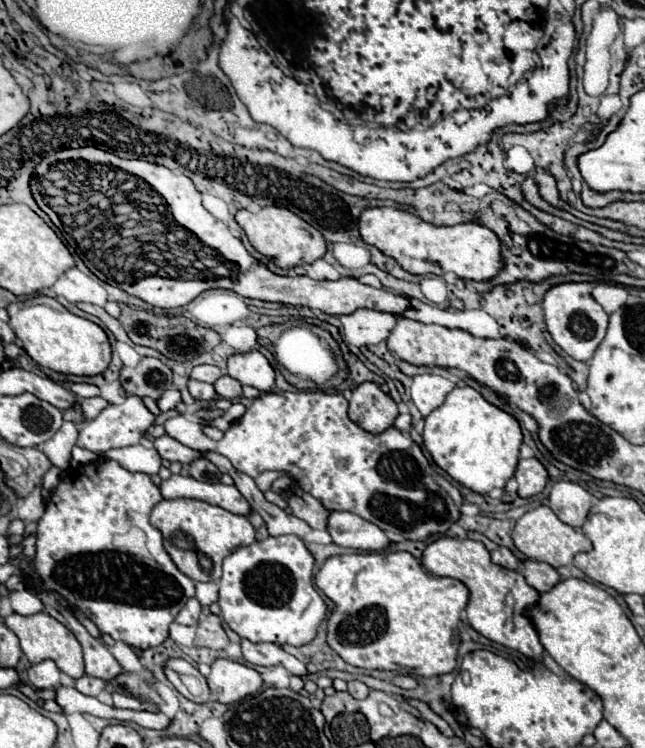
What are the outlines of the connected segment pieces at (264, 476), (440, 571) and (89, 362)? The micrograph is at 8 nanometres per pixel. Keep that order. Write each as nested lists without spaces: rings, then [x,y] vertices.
[[[266,471],[266,473],[260,473],[260,475],[256,477],[256,485],[258,485],[258,487],[260,487],[260,491],[264,493],[264,491],[268,491],[268,489],[270,489],[272,481],[274,481],[274,479],[278,479],[280,475],[284,475],[284,473],[278,473],[278,471]]]
[[[438,537],[436,541],[428,543],[422,553],[422,565],[432,573],[440,577],[452,577],[462,581],[468,591],[468,623],[486,639],[496,641],[508,649],[520,651],[526,657],[532,657],[534,661],[542,659],[542,643],[538,641],[538,635],[530,623],[530,619],[522,617],[522,611],[536,603],[538,591],[534,587],[528,587],[526,579],[518,571],[510,571],[506,567],[500,567],[492,563],[490,551],[484,547],[484,543],[474,539],[458,539],[458,537]]]
[[[30,297],[8,305],[10,327],[22,341],[22,349],[40,365],[64,375],[98,375],[110,363],[110,343],[96,323],[70,313],[52,297]]]

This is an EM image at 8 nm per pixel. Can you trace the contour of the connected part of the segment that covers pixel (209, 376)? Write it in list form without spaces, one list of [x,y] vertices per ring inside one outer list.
[[[198,365],[192,369],[190,377],[204,381],[204,383],[216,383],[216,379],[220,379],[224,373],[216,367],[216,365]]]

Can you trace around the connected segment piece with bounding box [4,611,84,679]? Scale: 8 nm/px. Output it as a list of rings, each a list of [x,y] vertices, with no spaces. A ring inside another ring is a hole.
[[[36,613],[30,617],[24,615],[10,615],[4,619],[6,625],[18,635],[20,639],[20,647],[24,651],[24,655],[28,657],[30,663],[40,663],[44,659],[52,659],[60,671],[64,671],[66,675],[70,675],[72,679],[78,679],[84,675],[84,657],[82,657],[82,647],[78,643],[78,639],[72,635],[70,629],[66,629],[60,621],[56,621],[54,617],[50,617],[48,613]]]

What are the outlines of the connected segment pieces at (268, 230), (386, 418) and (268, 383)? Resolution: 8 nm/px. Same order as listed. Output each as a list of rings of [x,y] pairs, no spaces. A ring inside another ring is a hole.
[[[270,205],[262,207],[256,213],[252,213],[248,209],[242,209],[242,211],[236,213],[236,221],[244,229],[244,233],[248,235],[250,243],[262,255],[272,259],[282,269],[312,263],[312,261],[324,257],[324,253],[326,253],[326,241],[320,235],[320,231],[316,227],[312,227],[310,223],[306,223],[304,219],[300,219],[296,213],[284,209],[284,207]]]
[[[360,383],[352,391],[348,415],[368,433],[382,433],[394,423],[398,407],[376,383]]]
[[[260,351],[228,357],[228,375],[242,385],[252,385],[260,391],[270,391],[274,387],[274,369]]]

